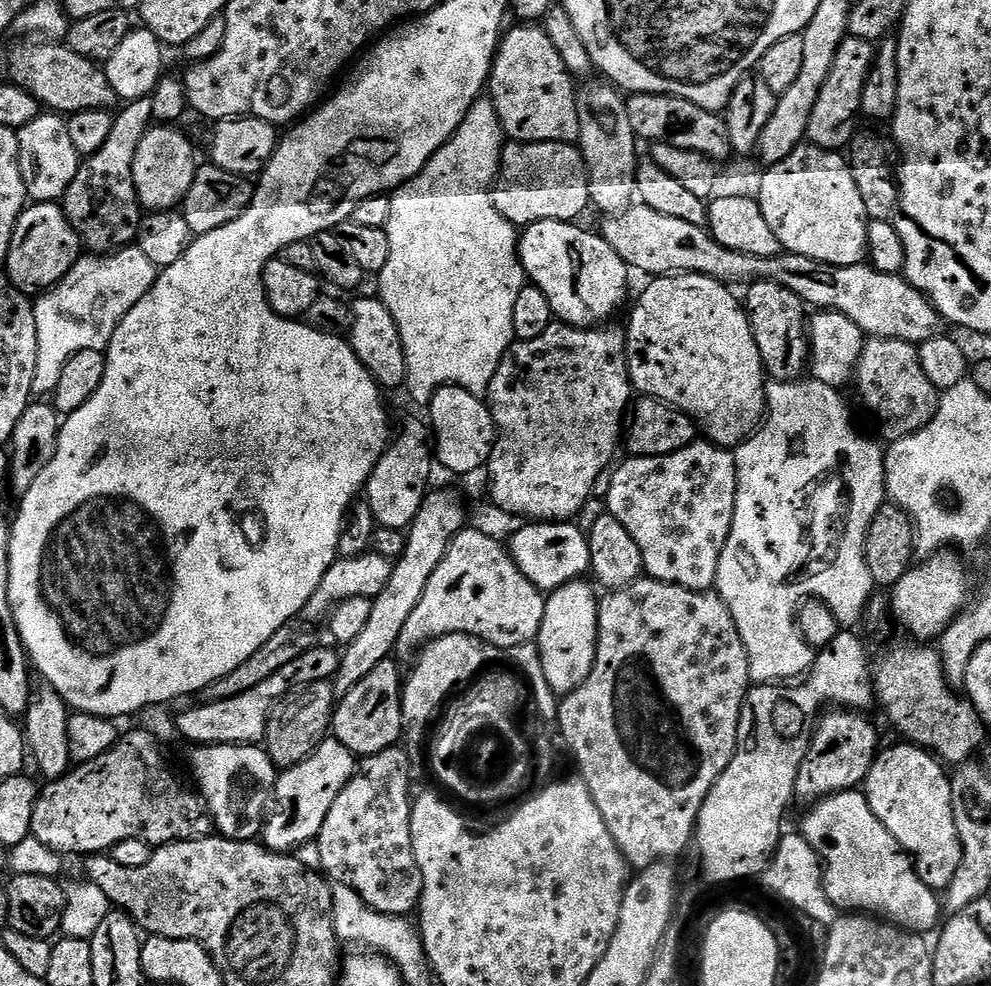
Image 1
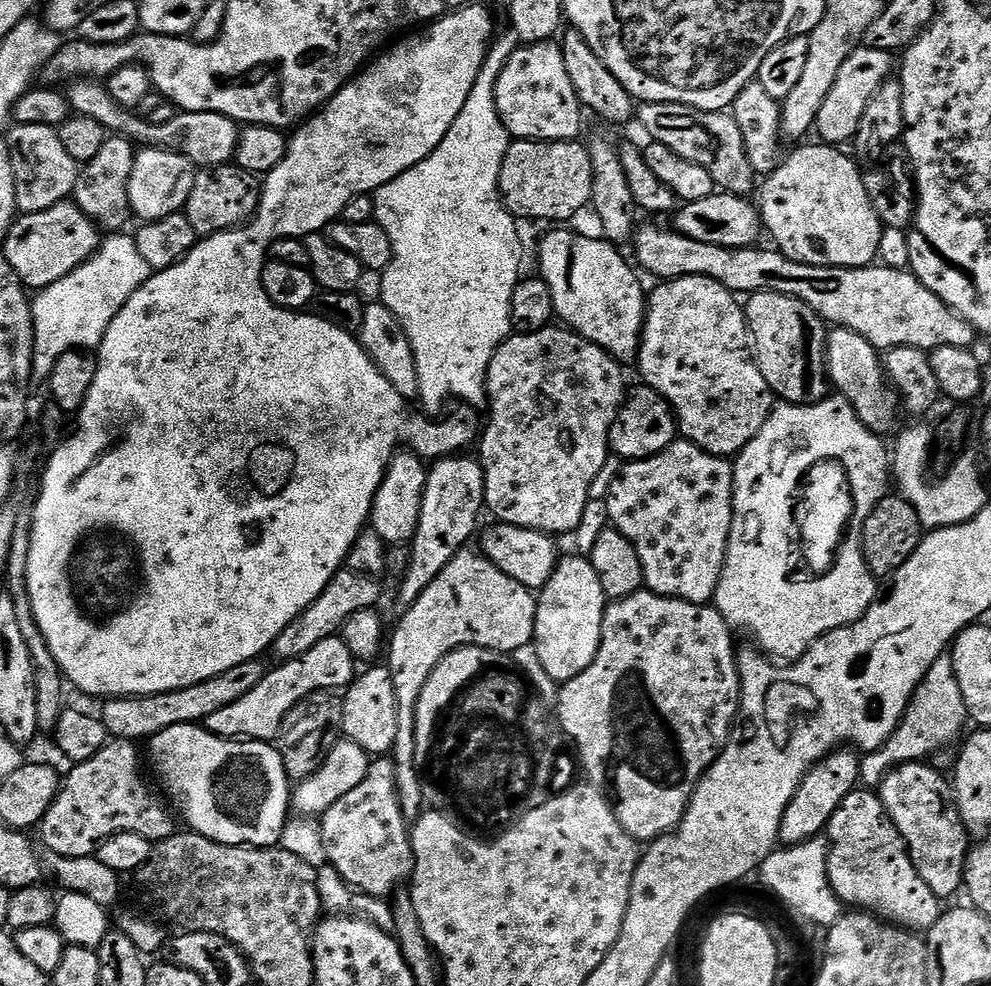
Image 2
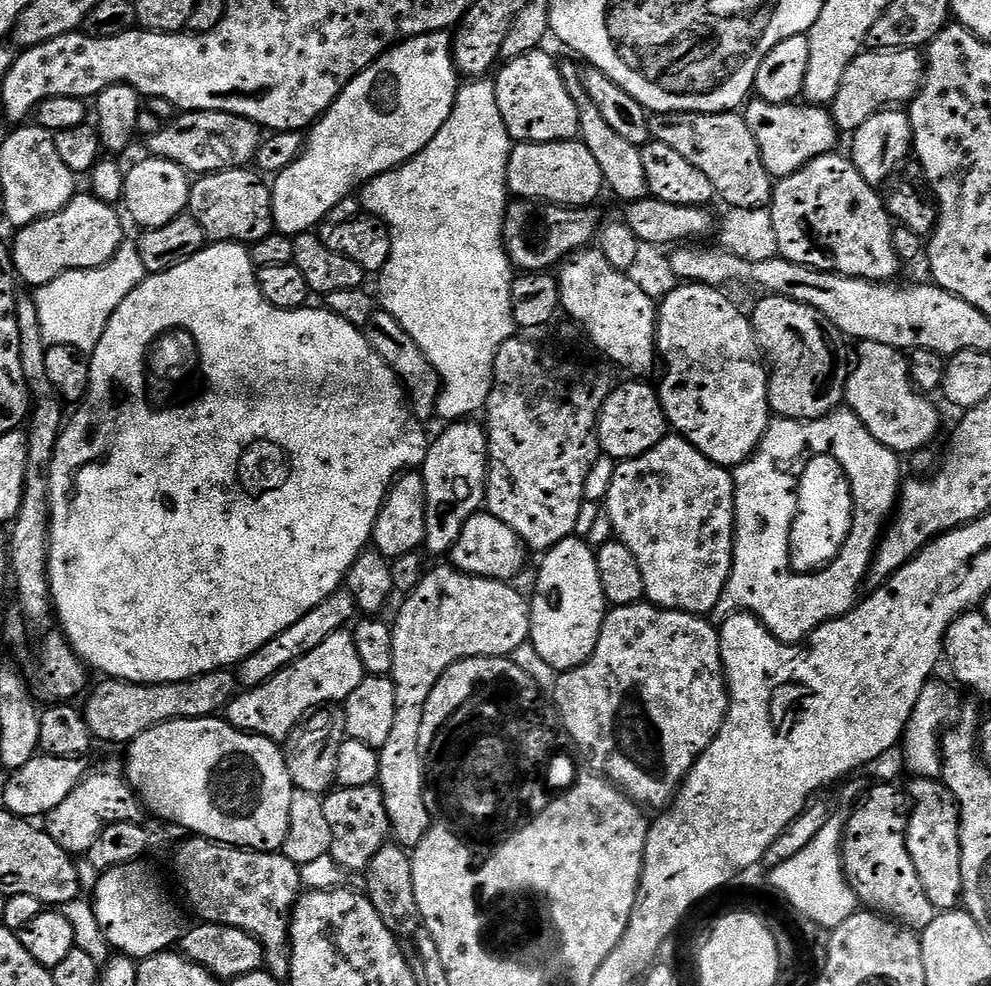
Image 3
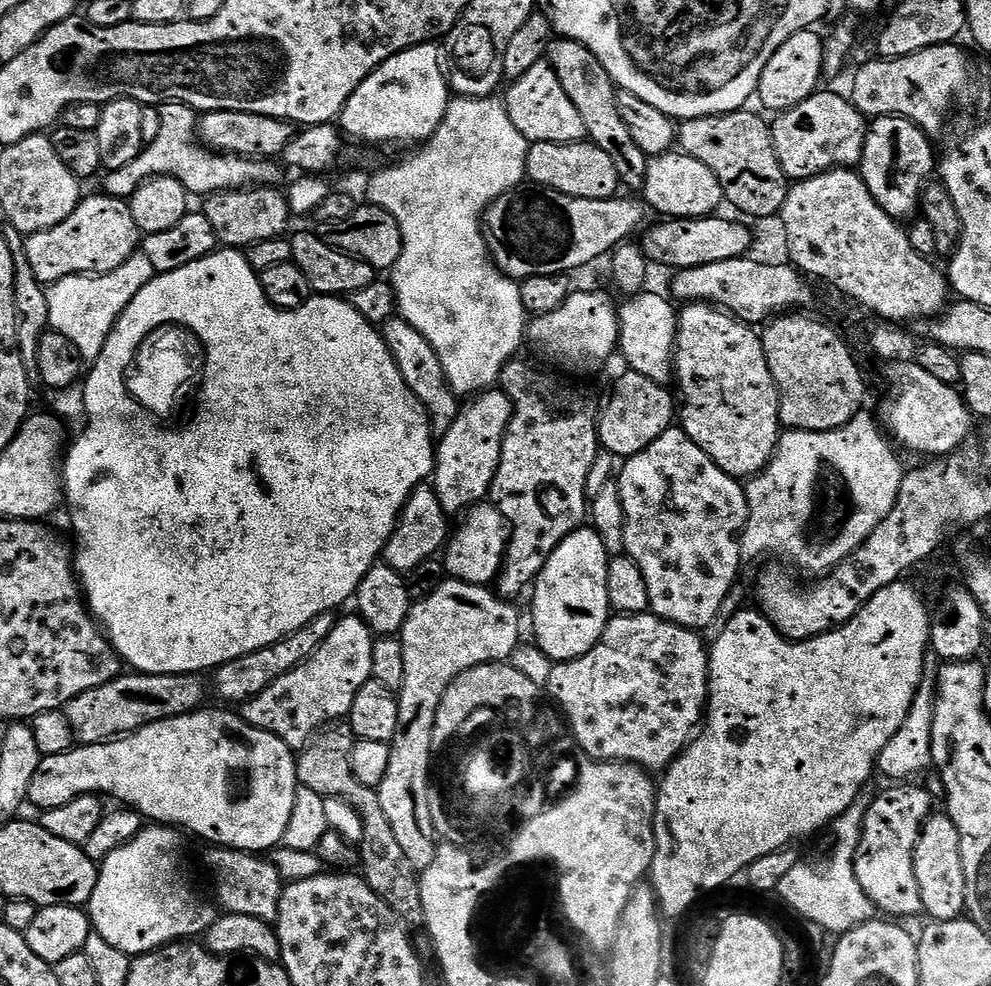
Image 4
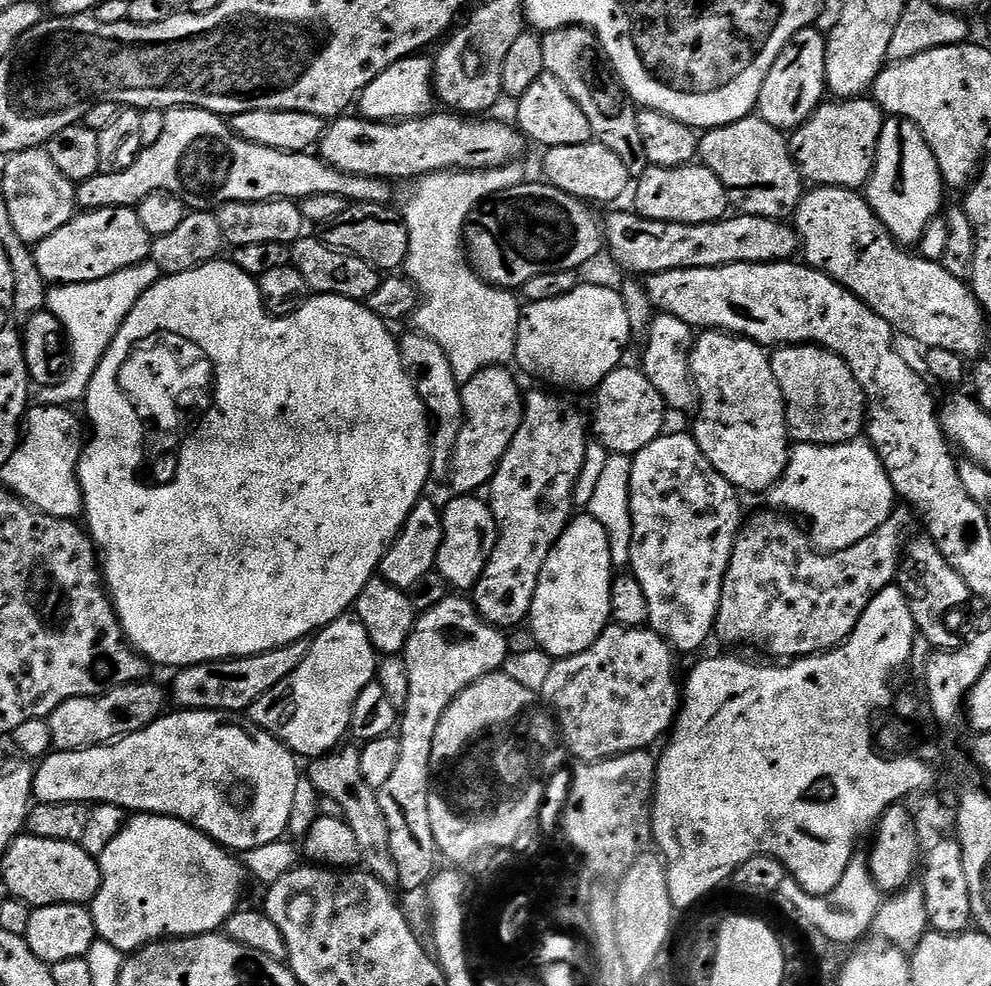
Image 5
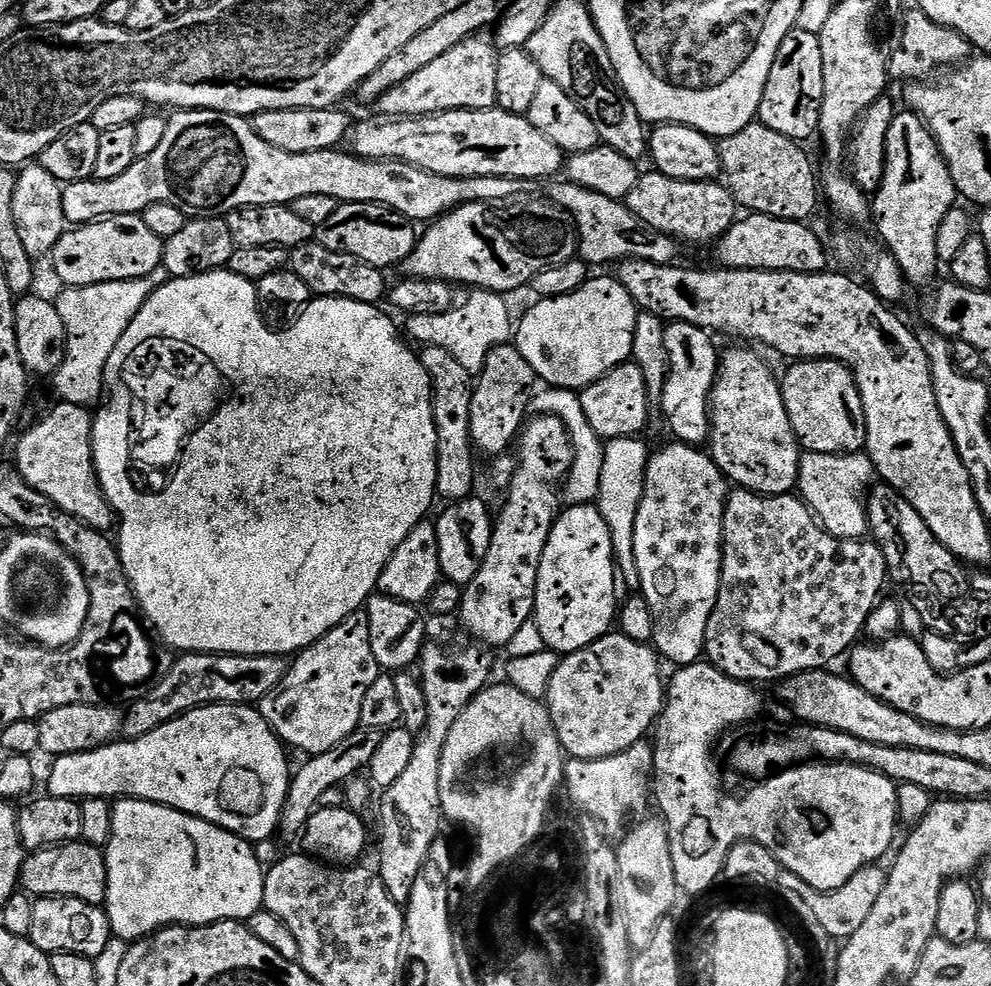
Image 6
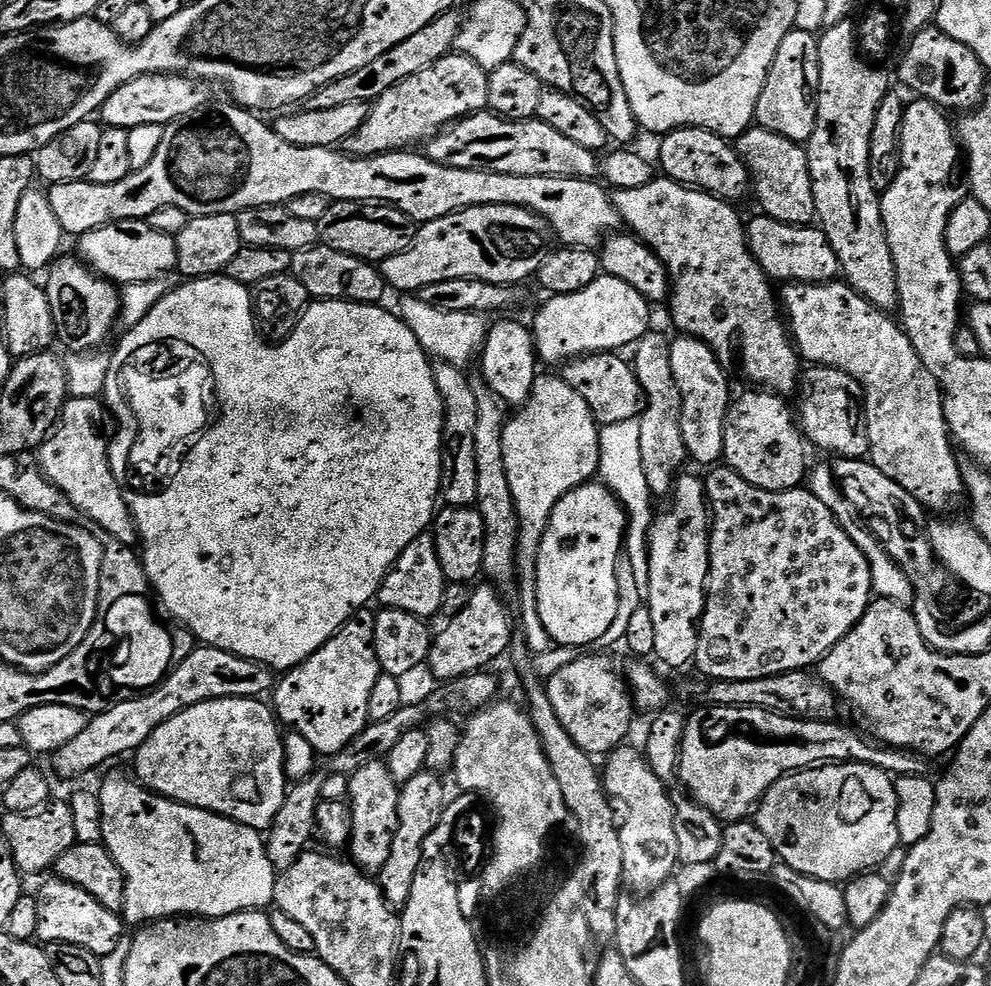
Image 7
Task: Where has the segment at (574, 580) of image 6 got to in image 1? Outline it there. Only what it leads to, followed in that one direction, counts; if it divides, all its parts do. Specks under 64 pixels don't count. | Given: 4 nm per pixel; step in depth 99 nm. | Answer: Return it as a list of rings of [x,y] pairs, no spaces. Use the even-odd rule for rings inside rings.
[[[578,579],[547,593],[544,602],[544,617],[538,637],[538,659],[542,662],[546,682],[550,682],[550,690],[554,690],[560,698],[569,696],[578,690],[578,686],[582,686],[582,682],[586,682],[586,678],[590,678],[596,657],[600,605],[597,589],[591,583],[584,583],[588,582]]]

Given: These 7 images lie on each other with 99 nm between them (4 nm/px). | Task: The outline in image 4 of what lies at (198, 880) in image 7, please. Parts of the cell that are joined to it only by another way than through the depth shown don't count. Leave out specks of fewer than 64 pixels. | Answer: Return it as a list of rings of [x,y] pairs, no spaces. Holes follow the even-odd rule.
[[[145,826],[133,840],[126,842],[126,846],[118,846],[114,854],[99,861],[98,882],[87,902],[86,911],[95,935],[106,938],[110,946],[122,950],[127,956],[135,958],[146,952],[155,952],[166,944],[199,937],[212,925],[213,905],[203,904],[199,894],[192,889],[191,882],[183,876],[184,844],[179,835],[181,833],[172,826]]]

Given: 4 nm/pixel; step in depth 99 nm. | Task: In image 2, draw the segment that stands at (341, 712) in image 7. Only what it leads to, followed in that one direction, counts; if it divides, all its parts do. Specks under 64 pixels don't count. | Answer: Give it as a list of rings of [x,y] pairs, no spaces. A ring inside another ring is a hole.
[[[339,635],[326,638],[293,660],[285,660],[273,670],[265,671],[262,682],[250,690],[250,694],[230,702],[223,710],[210,714],[206,721],[209,732],[227,740],[243,738],[272,742],[281,735],[282,725],[295,713],[296,707],[316,692],[332,692],[347,689],[358,675],[358,661],[346,650],[346,642]]]

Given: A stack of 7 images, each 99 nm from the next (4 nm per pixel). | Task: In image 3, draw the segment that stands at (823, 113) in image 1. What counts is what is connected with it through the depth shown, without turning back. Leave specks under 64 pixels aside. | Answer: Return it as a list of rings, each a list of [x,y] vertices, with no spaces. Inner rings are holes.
[[[897,48],[895,50],[865,50],[846,66],[842,86],[833,98],[830,111],[835,118],[839,131],[851,134],[866,122],[874,113],[904,106],[920,93],[924,84],[926,60],[915,48]]]

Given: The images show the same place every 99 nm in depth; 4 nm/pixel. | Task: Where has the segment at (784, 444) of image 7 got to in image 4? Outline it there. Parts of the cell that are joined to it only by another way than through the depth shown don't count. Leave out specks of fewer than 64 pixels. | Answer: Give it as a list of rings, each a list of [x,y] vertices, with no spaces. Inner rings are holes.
[[[688,302],[679,309],[676,322],[676,355],[674,357],[674,380],[680,383],[680,396],[678,392],[678,424],[683,428],[685,434],[703,450],[726,474],[737,478],[751,478],[757,472],[766,468],[772,456],[776,453],[776,443],[780,441],[782,435],[782,425],[780,423],[780,395],[776,389],[774,378],[770,374],[770,366],[766,362],[764,353],[764,341],[761,333],[751,324],[743,324],[741,320],[725,312],[719,306],[701,304],[699,302]]]

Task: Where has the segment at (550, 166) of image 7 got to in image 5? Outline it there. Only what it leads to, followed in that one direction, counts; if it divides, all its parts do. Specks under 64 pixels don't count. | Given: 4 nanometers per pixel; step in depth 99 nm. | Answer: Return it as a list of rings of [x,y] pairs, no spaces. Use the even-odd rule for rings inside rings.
[[[440,110],[435,114],[413,116],[411,120],[393,120],[377,122],[365,120],[359,115],[341,114],[325,127],[320,136],[318,155],[327,162],[329,168],[337,168],[351,176],[373,176],[379,180],[397,182],[404,179],[428,176],[431,172],[445,170],[479,170],[481,168],[503,168],[513,163],[523,150],[526,140],[511,123],[503,124],[500,120],[484,120],[488,118],[469,118],[464,114],[453,114],[448,110]]]

